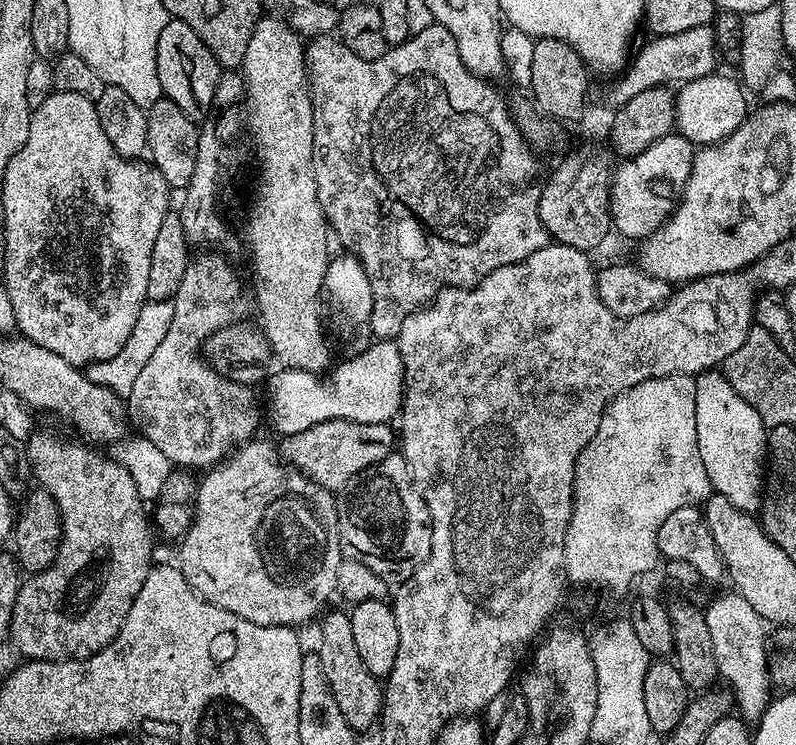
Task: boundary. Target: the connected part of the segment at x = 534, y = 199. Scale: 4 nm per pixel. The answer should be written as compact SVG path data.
M433 22L430 26L426 26L426 30L414 32L408 39L403 40L400 44L393 44L382 54L381 57L374 58L373 61L367 61L364 58L352 53L343 42L335 35L317 36L309 39L306 44L304 54L306 58L306 66L308 67L308 85L312 91L312 109L314 110L314 150L312 151L312 169L314 170L314 182L318 190L318 202L322 206L322 214L328 219L329 229L345 244L347 251L355 256L360 264L364 267L366 278L370 282L370 294L372 295L372 309L370 310L370 330L373 337L377 341L389 340L399 337L402 330L402 322L406 322L406 318L410 318L410 314L414 314L426 304L431 304L435 300L437 294L443 288L471 288L472 285L478 283L482 278L486 278L486 274L490 274L494 270L498 270L498 266L510 266L514 262L522 262L522 258L530 258L530 254L534 254L534 250L542 250L550 243L548 232L544 229L542 222L539 220L538 204L539 194L542 185L542 173L540 174L540 160L532 153L529 141L520 130L519 123L508 113L508 104L500 97L500 92L496 89L497 85L493 81L485 80L483 76L475 76L469 68L462 62L462 58L458 54L458 46L454 42L454 34L450 34L450 30L446 30L446 26Z

